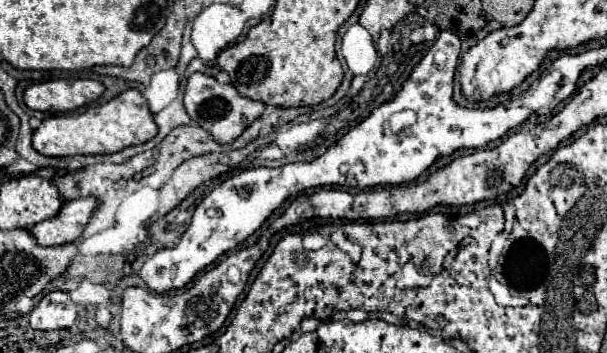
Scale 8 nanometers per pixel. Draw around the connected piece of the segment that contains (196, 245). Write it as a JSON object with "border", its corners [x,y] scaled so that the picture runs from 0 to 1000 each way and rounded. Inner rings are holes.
{"border":[[[727,88],[713,133],[680,195],[677,218],[664,252],[651,269],[647,286],[624,297],[601,343],[585,354],[572,382],[565,382],[549,416],[542,416],[516,462],[479,462],[456,479],[420,473],[397,484],[394,496],[367,513],[354,530],[321,592],[315,637],[301,660],[298,683],[285,705],[265,705],[232,756],[229,785],[255,830],[272,830],[278,819],[305,813],[331,762],[348,751],[361,722],[397,694],[410,666],[417,666],[440,615],[466,581],[479,552],[489,552],[502,535],[532,530],[532,524],[572,524],[572,530],[614,530],[614,524],[661,524],[684,513],[697,496],[723,445],[740,445],[753,422],[783,422],[796,416],[839,365],[858,354],[871,337],[875,309],[862,297],[842,303],[812,303],[812,309],[769,309],[756,303],[746,280],[746,207],[759,150],[759,110],[746,88]],[[717,144],[736,156],[733,190],[720,195],[713,178]],[[677,309],[687,326],[687,343],[667,365],[667,394],[651,399],[641,365],[641,331],[651,314]],[[348,592],[364,598],[361,615],[348,609]]]}

